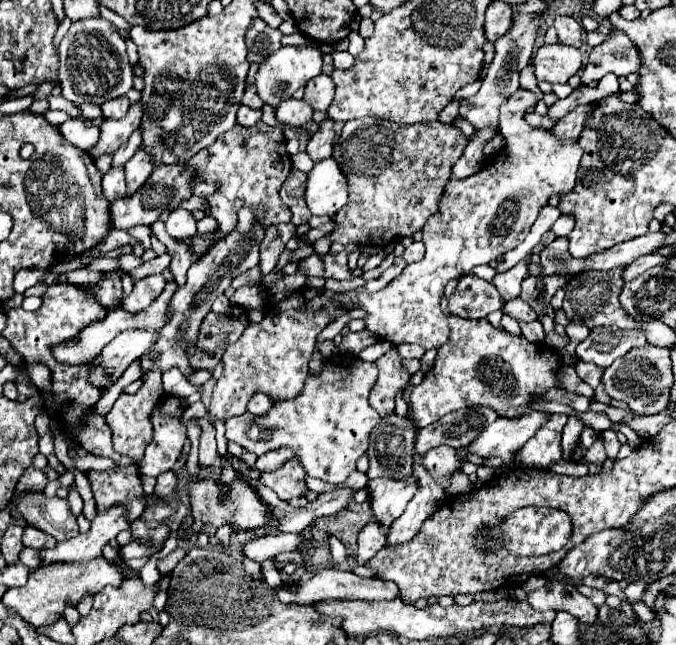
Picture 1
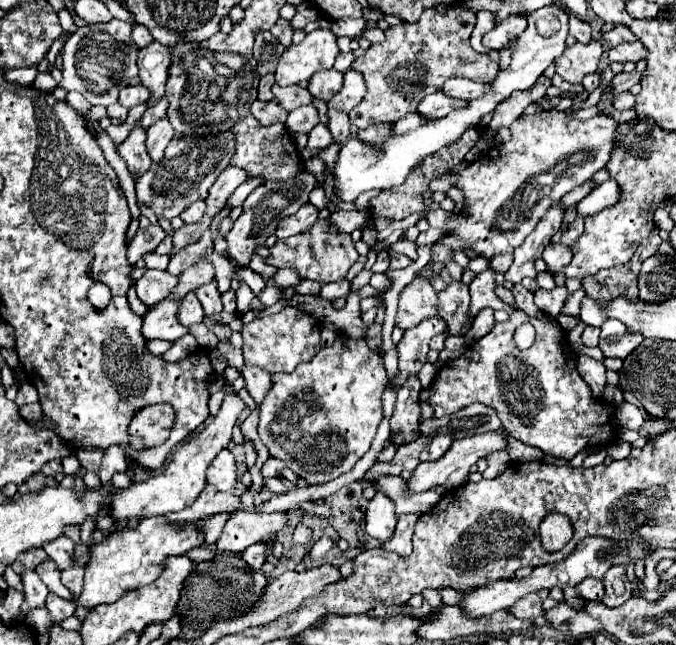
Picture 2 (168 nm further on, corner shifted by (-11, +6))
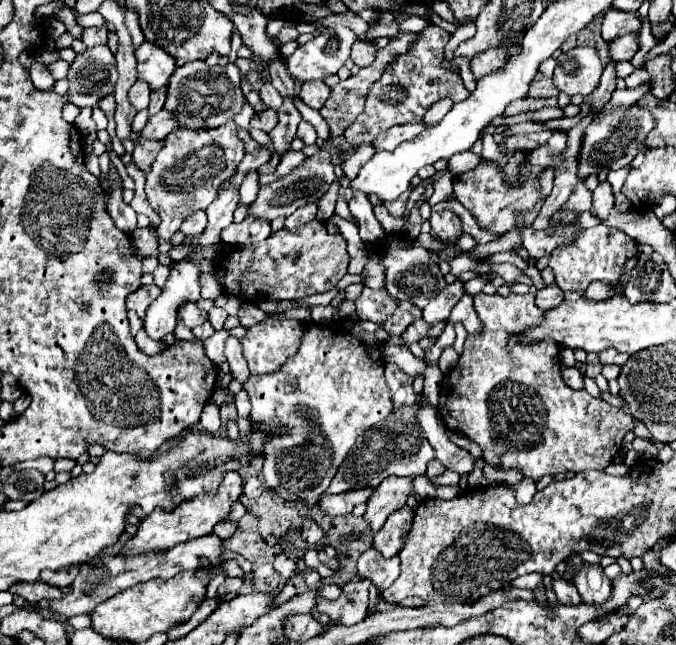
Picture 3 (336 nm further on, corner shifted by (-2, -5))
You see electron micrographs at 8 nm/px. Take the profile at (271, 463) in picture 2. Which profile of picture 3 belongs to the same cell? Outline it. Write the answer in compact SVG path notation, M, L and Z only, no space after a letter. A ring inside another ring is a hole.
M250 477L244 485L244 495L246 497L260 497L264 493L264 483L258 477Z

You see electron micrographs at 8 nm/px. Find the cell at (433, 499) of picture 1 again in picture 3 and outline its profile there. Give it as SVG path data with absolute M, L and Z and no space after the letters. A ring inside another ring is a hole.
M370 547L358 559L358 573L368 577L378 589L388 589L400 575L400 557L394 555L390 559L382 559L382 555Z

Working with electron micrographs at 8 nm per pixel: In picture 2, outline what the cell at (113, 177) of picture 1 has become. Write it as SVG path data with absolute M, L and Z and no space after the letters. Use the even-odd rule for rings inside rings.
M139 120L135 122L135 128L129 132L127 140L119 144L117 150L127 162L131 174L143 174L151 166L151 158L147 156L147 150L145 150L145 128L141 126Z

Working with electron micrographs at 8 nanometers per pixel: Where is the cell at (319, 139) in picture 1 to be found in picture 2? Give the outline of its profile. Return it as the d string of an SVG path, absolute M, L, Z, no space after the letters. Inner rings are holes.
M349 68L343 76L341 92L337 92L331 98L331 102L327 102L329 130L335 142L345 142L349 138L349 112L365 98L365 94L367 94L367 86L363 74Z

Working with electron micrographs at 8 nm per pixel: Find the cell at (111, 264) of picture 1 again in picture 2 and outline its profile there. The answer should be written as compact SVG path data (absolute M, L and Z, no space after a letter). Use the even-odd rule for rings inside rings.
M149 224L145 230L141 230L141 234L135 234L127 250L127 258L131 260L131 264L135 264L145 254L153 252L165 240L165 236L167 234L157 224Z

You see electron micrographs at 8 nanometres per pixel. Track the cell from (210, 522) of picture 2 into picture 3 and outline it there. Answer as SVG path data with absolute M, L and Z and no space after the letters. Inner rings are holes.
M224 521L216 524L213 532L216 535L218 535L220 538L226 540L234 534L234 532L236 531L236 528L237 528L237 523Z

